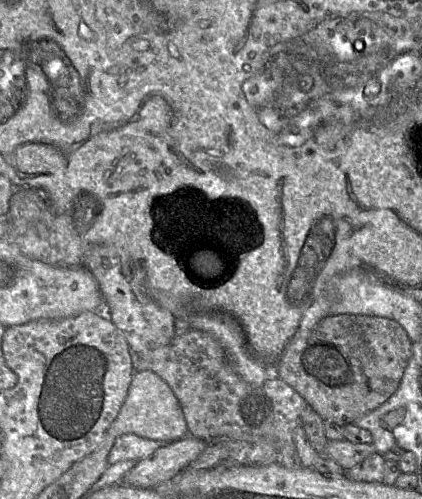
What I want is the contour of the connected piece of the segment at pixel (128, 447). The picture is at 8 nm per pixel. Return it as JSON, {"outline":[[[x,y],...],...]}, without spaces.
{"outline":[[[123,434],[116,439],[107,461],[109,465],[123,460],[139,461],[167,444],[163,441],[151,440],[135,434]]]}

